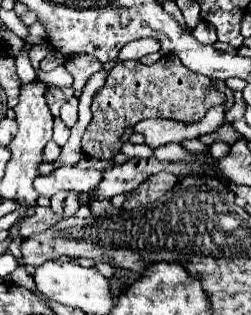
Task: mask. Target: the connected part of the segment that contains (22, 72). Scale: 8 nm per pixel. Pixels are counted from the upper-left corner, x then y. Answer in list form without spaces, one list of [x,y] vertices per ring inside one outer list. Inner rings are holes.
[[[24,50],[18,52],[18,56],[16,56],[16,66],[18,66],[18,76],[20,76],[22,84],[36,82],[36,72],[34,72],[34,68],[32,68],[32,64],[30,64],[28,54],[24,54]]]

